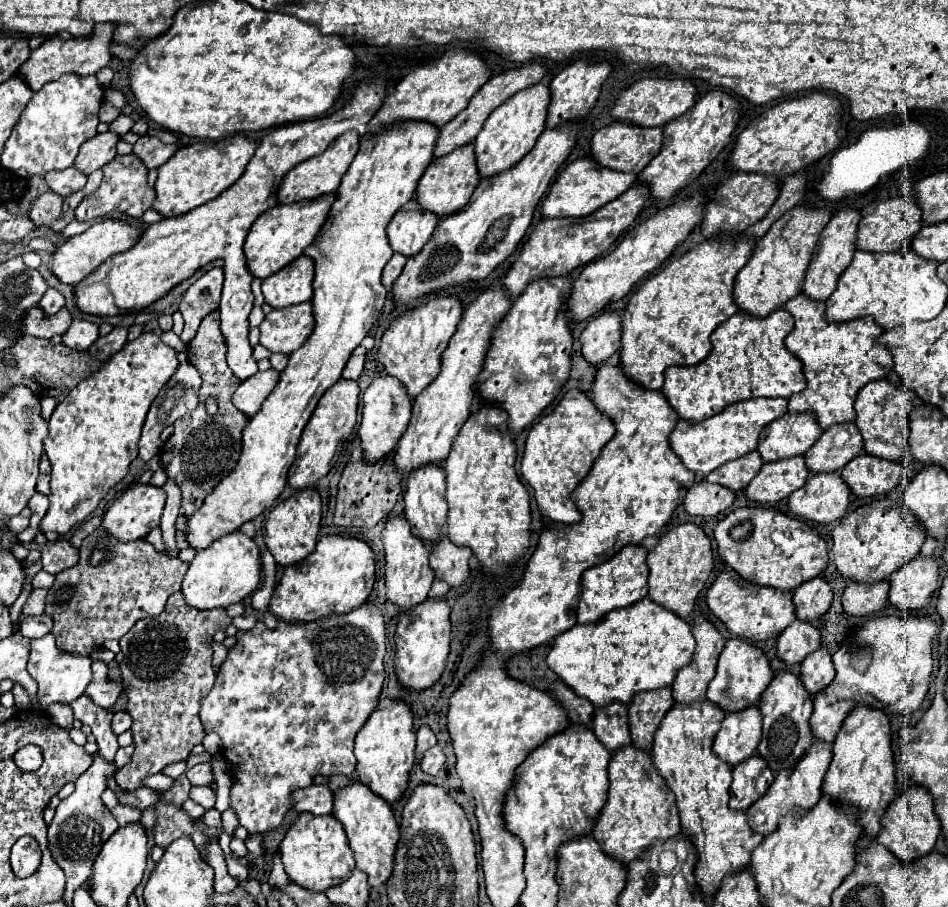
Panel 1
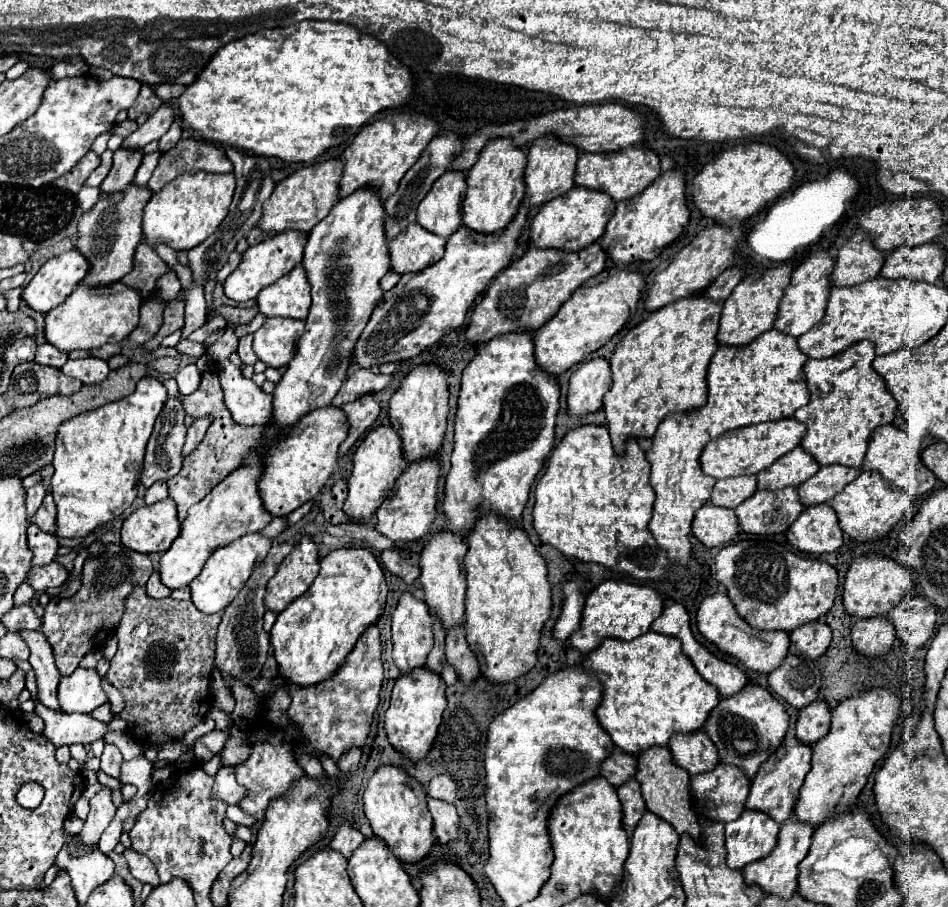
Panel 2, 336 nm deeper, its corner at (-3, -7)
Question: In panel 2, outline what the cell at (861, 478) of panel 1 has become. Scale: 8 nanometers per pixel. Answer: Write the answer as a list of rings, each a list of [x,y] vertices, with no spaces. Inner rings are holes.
[[[862,472],[862,476],[850,482],[840,494],[836,494],[830,504],[838,514],[840,528],[850,538],[860,542],[872,542],[886,536],[888,530],[902,520],[910,506],[910,496],[904,490],[888,484],[878,472]]]

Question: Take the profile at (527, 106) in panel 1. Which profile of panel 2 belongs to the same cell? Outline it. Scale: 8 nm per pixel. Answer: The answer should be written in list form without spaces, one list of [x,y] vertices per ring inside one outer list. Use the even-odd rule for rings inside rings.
[[[502,136],[490,138],[478,154],[478,162],[466,172],[468,190],[462,202],[464,226],[486,234],[502,230],[514,218],[514,214],[518,212],[518,206],[524,200],[524,194],[526,194],[524,168],[526,168],[524,148],[518,148],[510,138],[502,138]]]

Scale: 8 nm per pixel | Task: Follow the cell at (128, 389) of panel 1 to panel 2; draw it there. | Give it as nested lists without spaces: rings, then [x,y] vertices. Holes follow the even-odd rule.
[[[144,376],[130,396],[82,412],[60,426],[52,462],[56,472],[50,482],[58,508],[58,538],[84,538],[96,526],[120,516],[134,502],[146,442],[166,398],[164,384],[156,376]]]

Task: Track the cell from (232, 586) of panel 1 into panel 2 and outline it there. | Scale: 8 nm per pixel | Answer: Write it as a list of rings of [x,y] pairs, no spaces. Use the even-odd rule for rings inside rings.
[[[246,534],[238,540],[234,540],[232,544],[218,548],[208,558],[202,572],[190,582],[190,592],[192,592],[194,606],[204,614],[222,612],[236,598],[236,594],[246,584],[246,580],[250,578],[254,568],[260,566],[260,562],[266,558],[270,548],[272,548],[272,542],[262,534]]]

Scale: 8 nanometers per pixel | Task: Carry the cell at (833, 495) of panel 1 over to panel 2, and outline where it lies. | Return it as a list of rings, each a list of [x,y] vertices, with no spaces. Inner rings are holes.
[[[828,502],[804,508],[798,520],[788,528],[786,538],[802,552],[834,552],[842,546],[842,530],[834,508]]]

